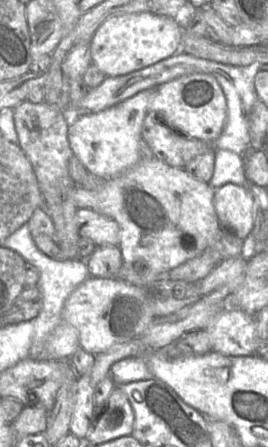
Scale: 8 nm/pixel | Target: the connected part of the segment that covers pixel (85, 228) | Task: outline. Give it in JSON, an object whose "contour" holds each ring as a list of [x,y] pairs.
{"contour":[[[78,208],[76,221],[80,237],[91,239],[97,246],[118,246],[120,229],[114,219],[89,208]]]}

